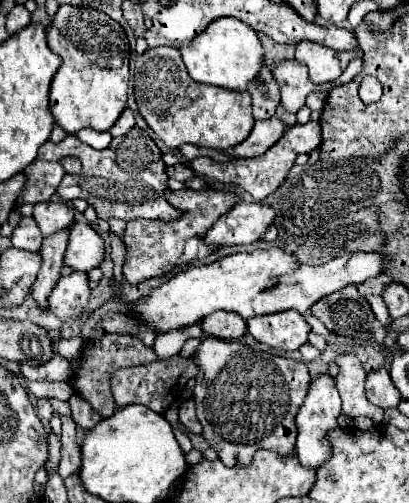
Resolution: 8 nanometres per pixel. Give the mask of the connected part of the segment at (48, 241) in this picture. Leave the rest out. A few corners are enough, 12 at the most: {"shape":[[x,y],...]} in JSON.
{"shape":[[70,227],[42,241],[42,257],[32,297],[42,311],[64,267]]}

